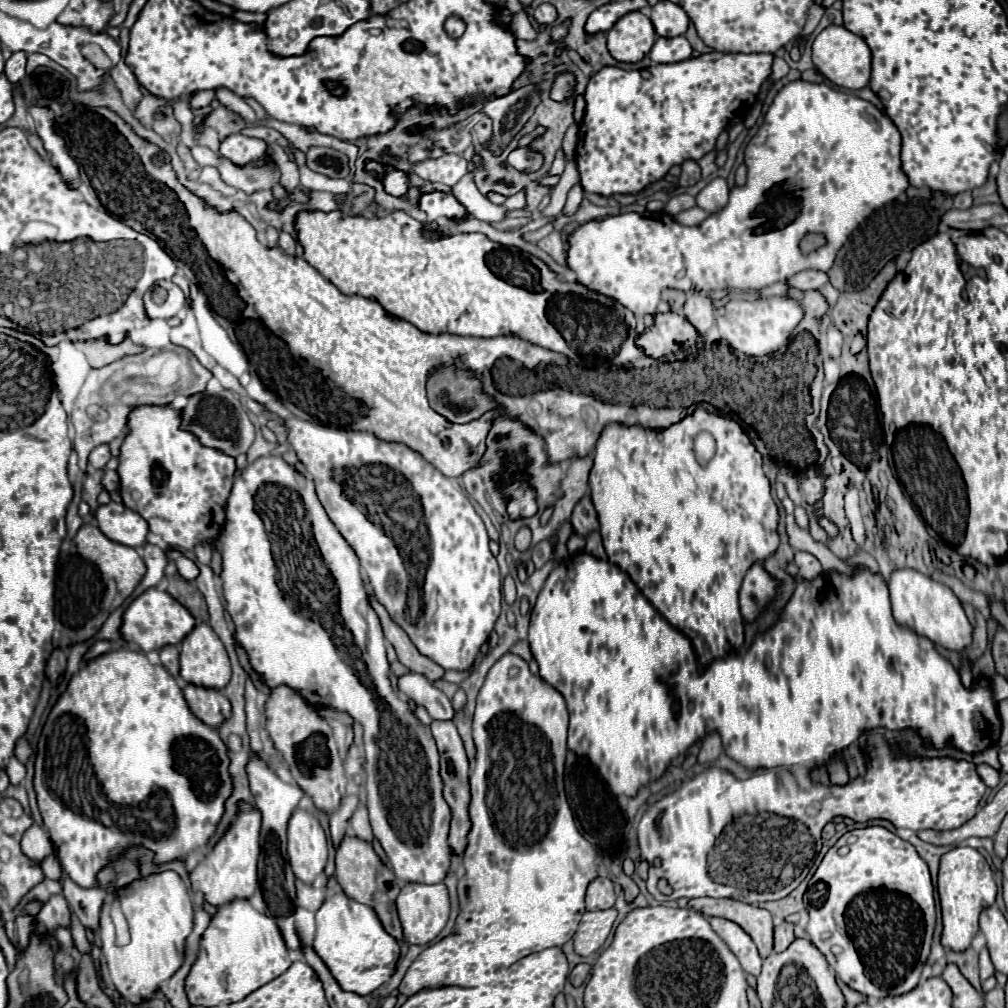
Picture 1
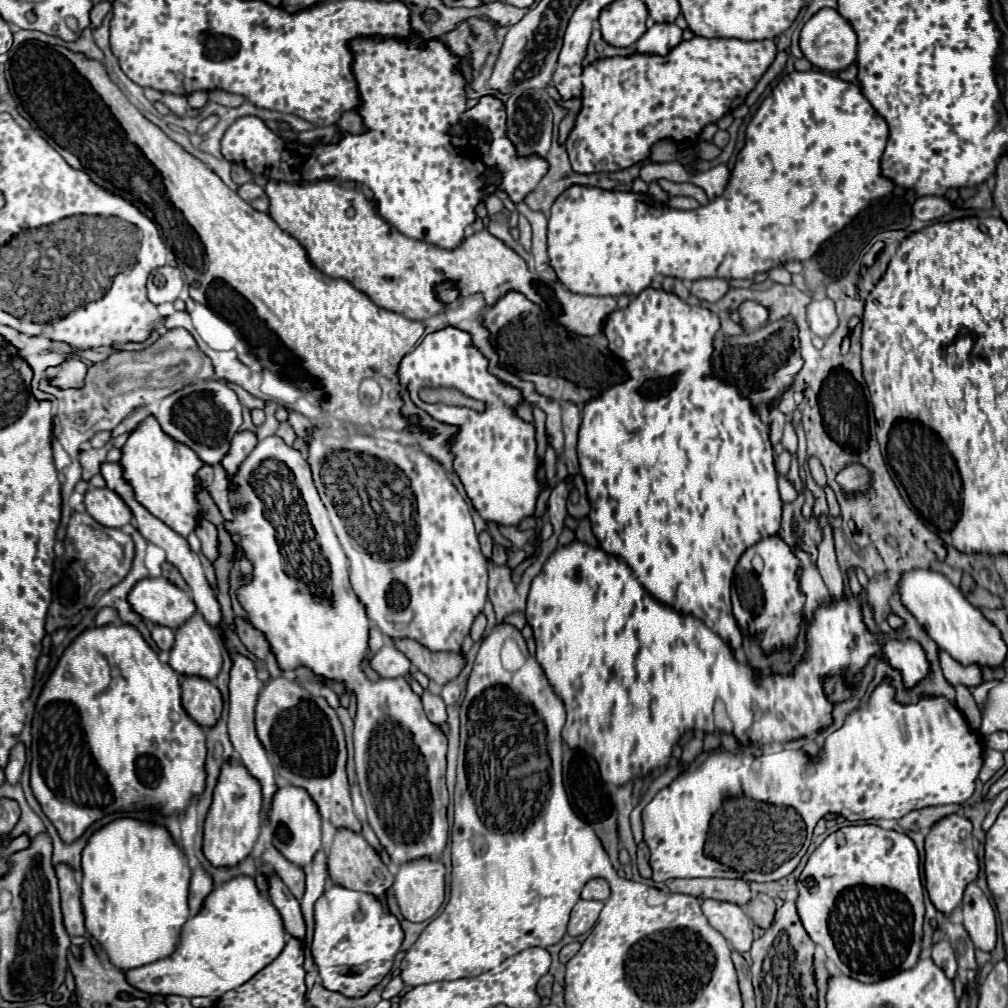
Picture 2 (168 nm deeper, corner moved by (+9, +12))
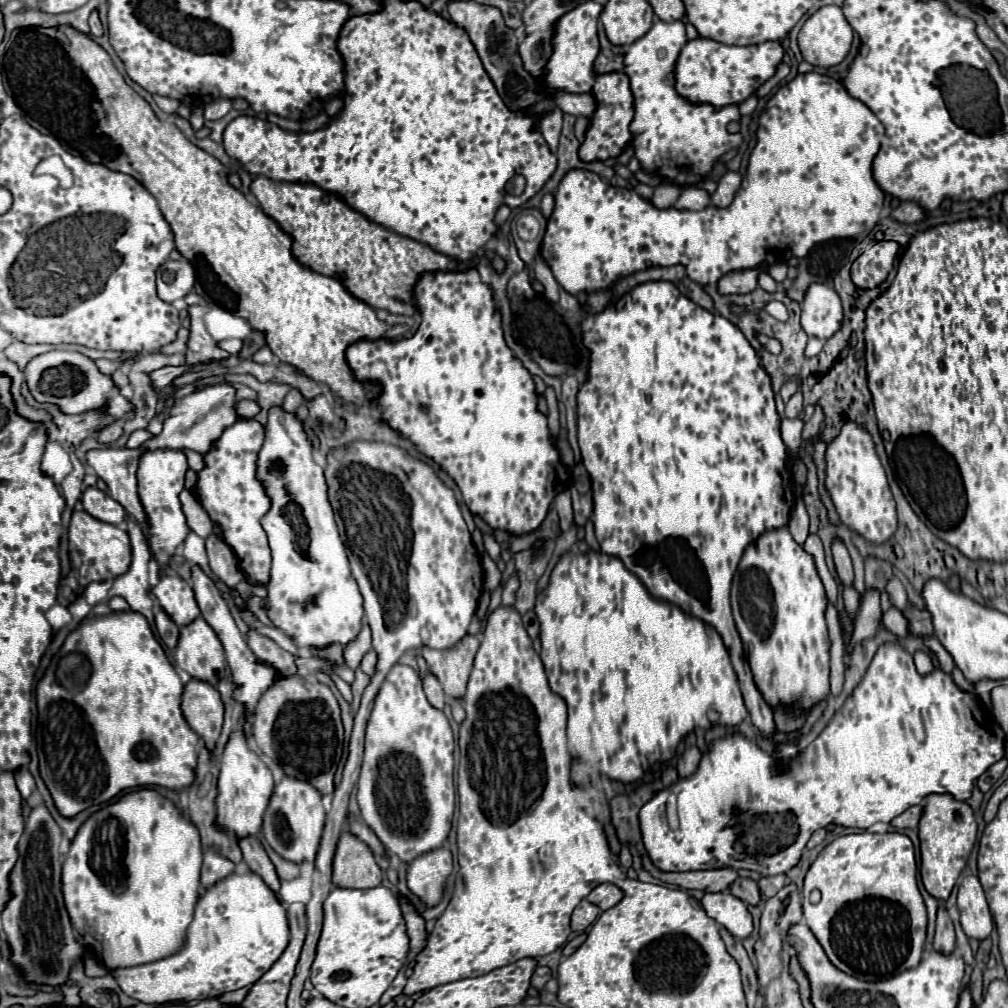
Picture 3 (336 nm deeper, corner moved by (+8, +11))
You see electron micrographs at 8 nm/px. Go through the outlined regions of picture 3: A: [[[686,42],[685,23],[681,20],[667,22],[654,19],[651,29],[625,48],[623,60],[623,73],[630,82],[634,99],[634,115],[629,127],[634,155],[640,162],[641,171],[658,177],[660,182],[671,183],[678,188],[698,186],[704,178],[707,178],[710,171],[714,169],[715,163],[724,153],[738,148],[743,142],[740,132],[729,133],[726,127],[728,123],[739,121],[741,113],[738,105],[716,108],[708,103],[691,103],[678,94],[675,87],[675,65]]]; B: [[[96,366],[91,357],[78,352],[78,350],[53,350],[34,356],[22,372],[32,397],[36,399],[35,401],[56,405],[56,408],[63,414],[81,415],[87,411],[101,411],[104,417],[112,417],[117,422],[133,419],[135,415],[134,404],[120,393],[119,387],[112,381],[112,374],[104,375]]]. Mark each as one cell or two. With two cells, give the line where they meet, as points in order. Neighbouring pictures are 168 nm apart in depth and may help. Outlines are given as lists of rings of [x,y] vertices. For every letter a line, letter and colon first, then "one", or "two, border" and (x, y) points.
A: one
B: one

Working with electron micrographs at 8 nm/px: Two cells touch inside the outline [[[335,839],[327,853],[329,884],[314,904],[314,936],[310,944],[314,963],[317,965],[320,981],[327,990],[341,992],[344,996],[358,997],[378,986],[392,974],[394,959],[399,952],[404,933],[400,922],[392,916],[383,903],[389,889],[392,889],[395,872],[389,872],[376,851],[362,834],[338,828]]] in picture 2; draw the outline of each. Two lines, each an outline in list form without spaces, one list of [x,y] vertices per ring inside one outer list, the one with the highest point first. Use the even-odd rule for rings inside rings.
[[[338,828],[335,839],[327,853],[327,869],[329,882],[343,886],[348,890],[365,892],[372,894],[373,897],[384,901],[389,889],[392,889],[395,872],[389,872],[390,866],[385,865],[379,858],[376,851],[362,834],[348,830],[347,828]]]
[[[331,883],[326,887],[326,890],[323,892],[322,896],[315,901],[314,904],[314,936],[313,942],[310,944],[311,954],[313,955],[314,963],[317,965],[320,981],[322,981],[323,986],[327,990],[332,990],[334,992],[341,992],[344,996],[348,997],[358,997],[363,996],[366,992],[369,992],[373,987],[378,986],[383,979],[389,978],[392,974],[392,967],[394,966],[394,959],[399,952],[402,942],[404,939],[403,929],[400,926],[400,922],[395,916],[392,916],[388,910],[385,908],[385,904],[379,899],[373,897],[372,894],[367,894],[365,892],[358,892],[355,890],[348,890],[339,886],[337,884]]]

